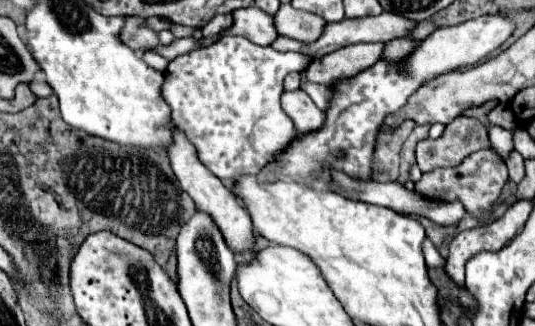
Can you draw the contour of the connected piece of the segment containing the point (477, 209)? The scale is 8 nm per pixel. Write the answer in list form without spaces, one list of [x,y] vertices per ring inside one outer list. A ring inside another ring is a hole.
[[[489,150],[473,152],[467,158],[463,158],[461,164],[453,168],[435,168],[431,172],[425,172],[419,182],[415,182],[415,192],[423,198],[435,200],[435,202],[455,202],[459,200],[465,210],[473,216],[481,216],[491,210],[491,206],[497,200],[497,194],[501,194],[503,186],[507,184],[509,174],[505,162]]]

